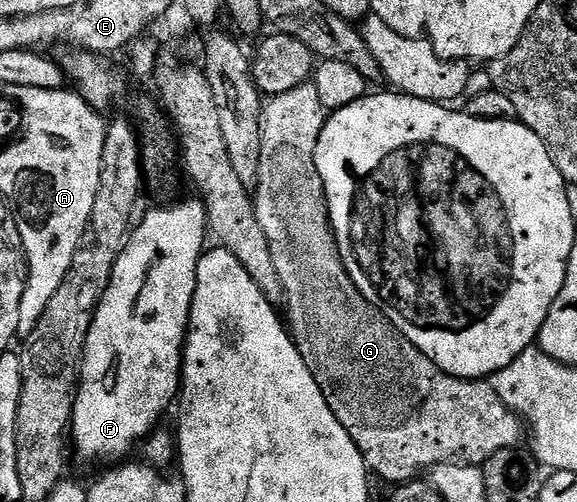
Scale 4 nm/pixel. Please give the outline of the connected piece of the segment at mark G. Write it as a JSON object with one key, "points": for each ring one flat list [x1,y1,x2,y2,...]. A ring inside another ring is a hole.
{"points":[[309,81,298,85,298,89,290,89,290,93,271,96,264,105,264,120,262,121,262,165,260,166,260,181,254,189,254,200,258,224,262,227,266,238,270,243,270,253,273,254,274,266,278,271,278,277,281,279,283,287,283,298,288,299,287,320,290,322,290,330,296,340,297,347,306,352,311,366,316,372,316,379,320,382,322,393,326,401,332,406,332,412,342,421,346,433,360,446,361,453,367,461,369,468,376,471,391,485,403,485,409,481,415,480,425,471,431,472,440,466,441,463,454,463,463,461,469,465,482,465,494,453,502,449,511,447,519,448,521,446,520,438,525,438,526,427,516,412,511,411,494,393,491,382,477,381,475,379,455,379,453,375,446,374,430,357,426,357,393,325,388,318,354,285,354,281,348,272,348,263,342,257,340,252,340,240,336,237,336,232,332,229,332,218,328,212,328,198,324,182,320,176,320,170,316,164,316,154,318,153,318,141,322,137,324,123,328,120,329,112,325,111,322,105,322,97,318,93,315,82]]}

